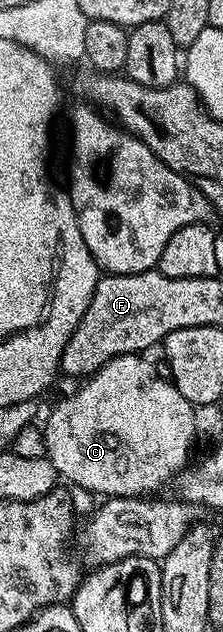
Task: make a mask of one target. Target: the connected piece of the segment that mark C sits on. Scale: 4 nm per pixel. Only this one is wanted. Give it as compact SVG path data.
M141 354L121 355L115 359L109 359L99 371L85 380L86 383L79 391L71 393L67 399L62 399L50 411L50 416L44 422L44 434L46 437L46 458L57 469L63 480L75 483L86 491L99 491L102 497L146 497L157 487L162 486L168 479L173 480L191 462L190 450L194 447L194 414L195 408L177 391L168 379L156 373L154 363L146 360Z

